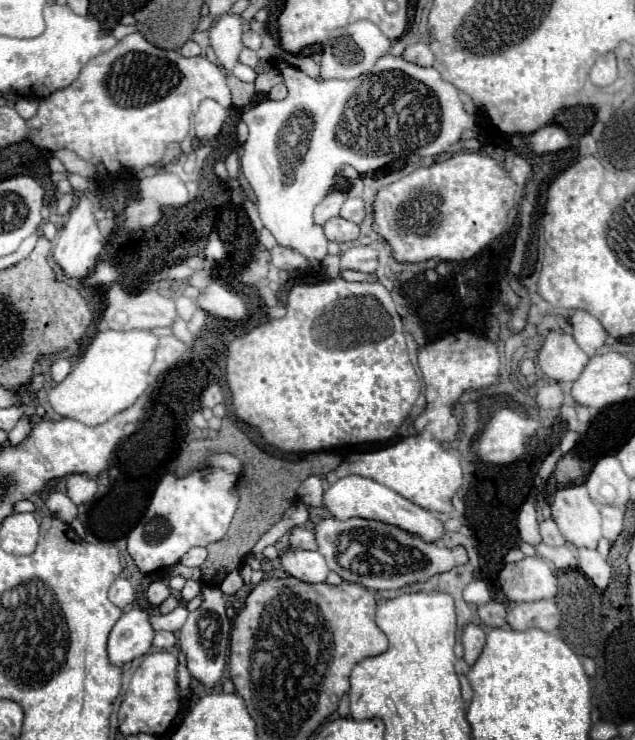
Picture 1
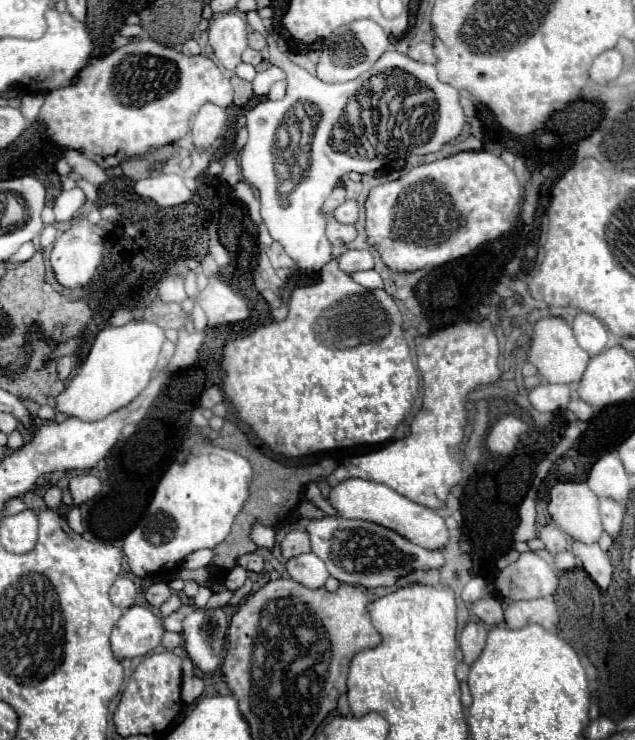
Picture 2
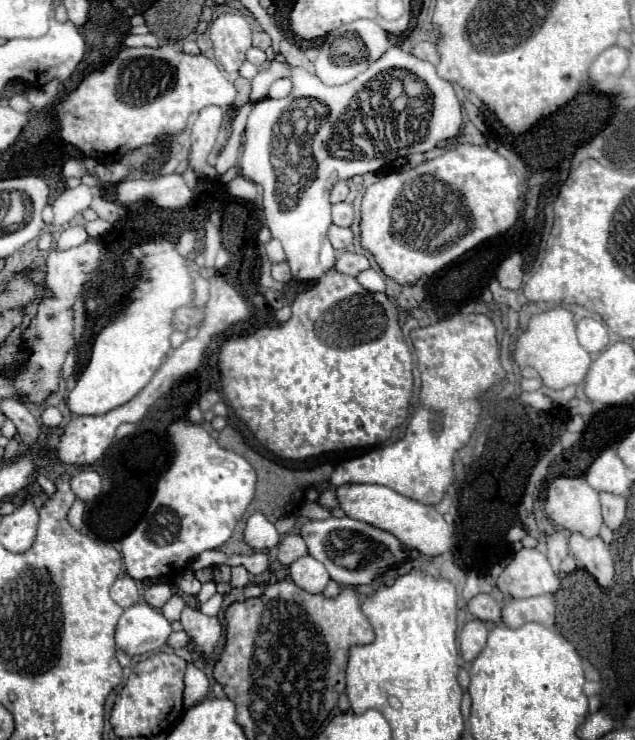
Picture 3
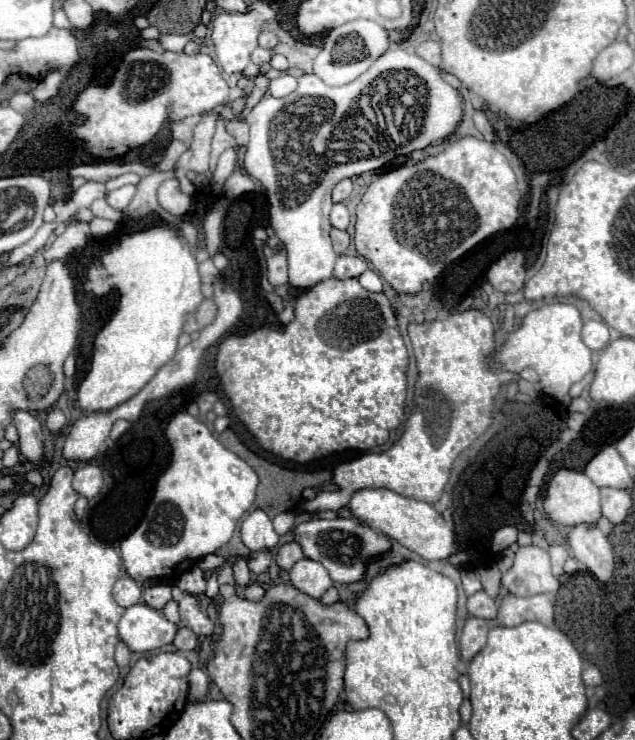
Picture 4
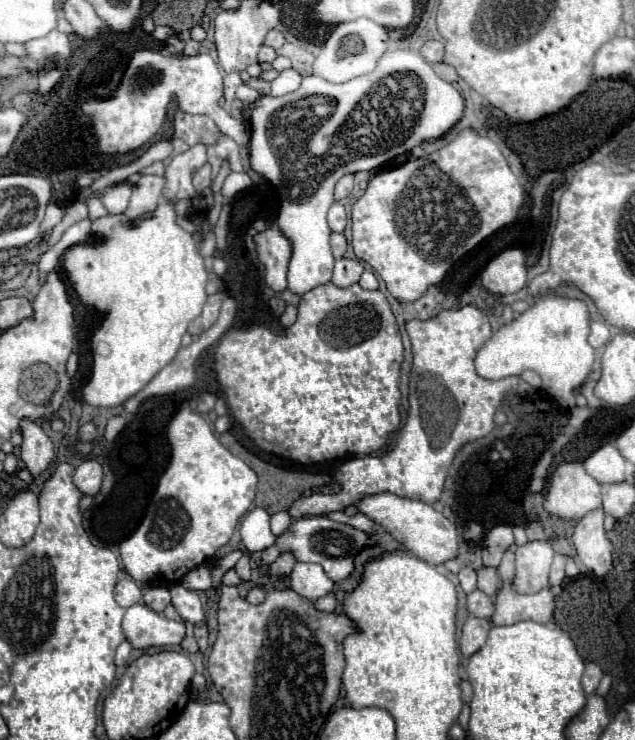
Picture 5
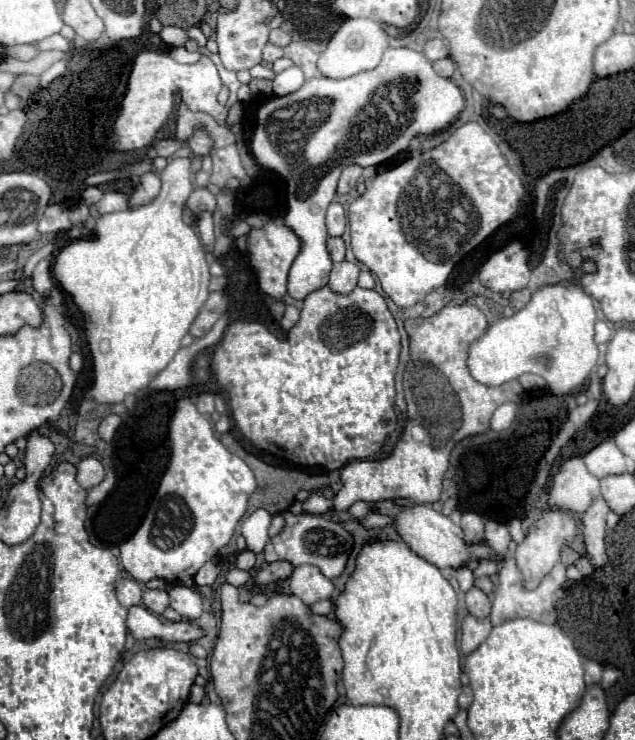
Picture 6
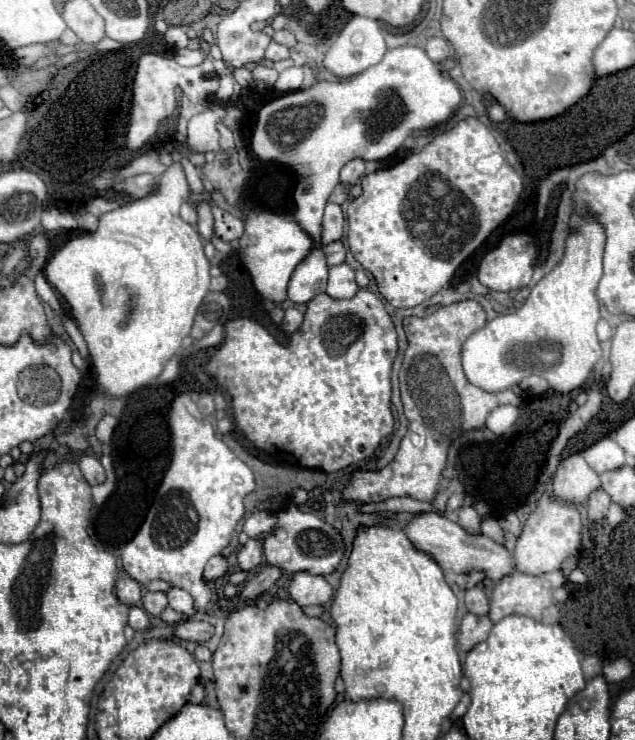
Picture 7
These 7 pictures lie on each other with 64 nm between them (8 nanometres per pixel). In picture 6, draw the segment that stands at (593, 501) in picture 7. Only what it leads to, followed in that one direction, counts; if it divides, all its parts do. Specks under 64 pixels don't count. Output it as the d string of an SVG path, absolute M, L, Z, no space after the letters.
M596 498L592 506L584 512L582 522L582 536L586 546L586 556L594 566L606 564L606 546L604 546L604 534L606 534L606 514L610 512L604 498Z

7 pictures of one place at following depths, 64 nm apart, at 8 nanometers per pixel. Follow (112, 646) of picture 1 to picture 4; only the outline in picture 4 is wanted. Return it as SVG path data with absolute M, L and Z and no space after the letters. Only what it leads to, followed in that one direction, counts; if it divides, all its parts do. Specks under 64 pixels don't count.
M134 604L126 608L118 632L132 652L148 652L172 644L178 624L164 618L160 610L154 610L148 604Z

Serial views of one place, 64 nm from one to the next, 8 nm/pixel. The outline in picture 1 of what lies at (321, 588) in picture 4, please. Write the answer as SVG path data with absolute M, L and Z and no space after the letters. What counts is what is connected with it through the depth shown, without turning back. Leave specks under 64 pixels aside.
M286 550L284 556L280 558L280 564L284 566L284 570L290 576L294 576L306 584L320 584L328 576L326 560L318 552Z

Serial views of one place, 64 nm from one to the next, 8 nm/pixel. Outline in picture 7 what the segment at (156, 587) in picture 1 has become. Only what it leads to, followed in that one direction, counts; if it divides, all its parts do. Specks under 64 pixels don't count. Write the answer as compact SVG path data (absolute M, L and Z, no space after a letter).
M146 592L146 596L142 598L142 606L148 614L152 616L160 616L160 612L168 606L166 602L166 594L164 592Z

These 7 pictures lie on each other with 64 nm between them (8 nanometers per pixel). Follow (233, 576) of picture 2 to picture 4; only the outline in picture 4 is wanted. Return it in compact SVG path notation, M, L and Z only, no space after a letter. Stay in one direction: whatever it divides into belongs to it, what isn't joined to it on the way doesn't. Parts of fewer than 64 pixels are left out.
M238 558L234 564L234 578L238 586L246 586L250 582L250 568L248 568L248 560L246 558Z

